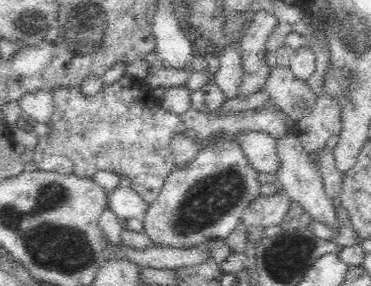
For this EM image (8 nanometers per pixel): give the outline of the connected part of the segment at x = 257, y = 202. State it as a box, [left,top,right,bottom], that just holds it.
[244,193,290,227]

